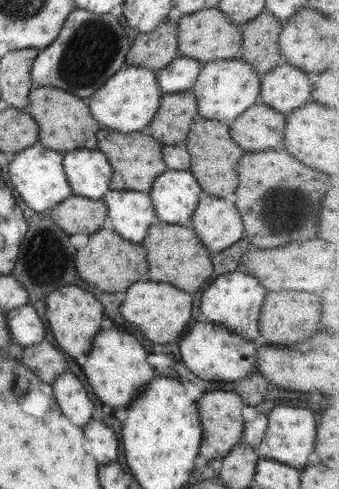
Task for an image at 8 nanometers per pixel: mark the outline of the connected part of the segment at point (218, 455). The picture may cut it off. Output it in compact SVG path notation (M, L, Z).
M205 391L194 404L199 415L202 437L198 455L207 460L222 459L235 444L241 441L244 430L244 422L241 417L241 409L244 409L244 406L241 397L230 391Z

